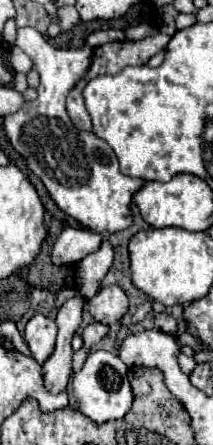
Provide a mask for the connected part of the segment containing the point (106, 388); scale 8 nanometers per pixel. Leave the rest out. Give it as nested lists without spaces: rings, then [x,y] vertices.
[[[91,351],[85,365],[77,373],[73,373],[71,385],[73,385],[73,397],[77,409],[95,423],[123,419],[125,413],[131,409],[133,393],[127,381],[127,365],[119,359],[117,353]]]

